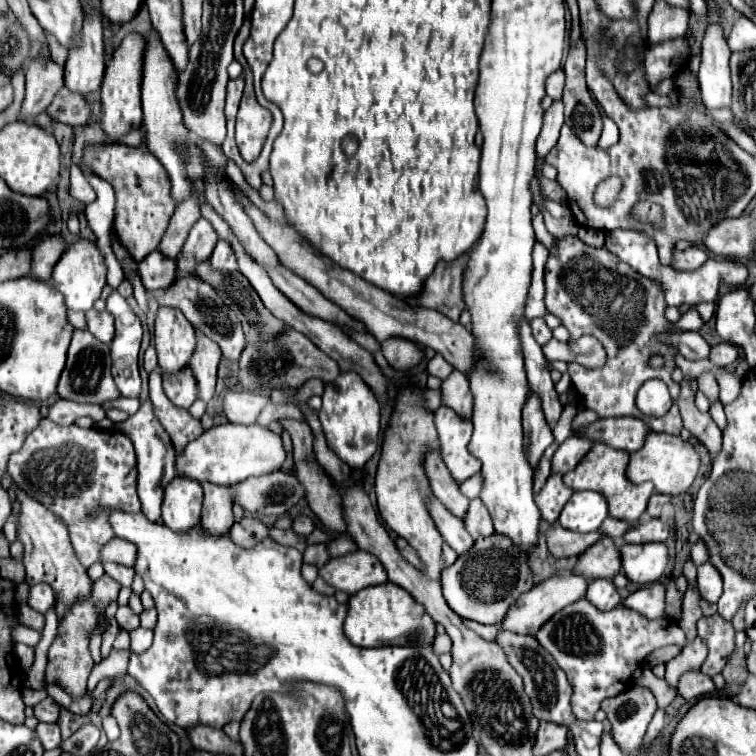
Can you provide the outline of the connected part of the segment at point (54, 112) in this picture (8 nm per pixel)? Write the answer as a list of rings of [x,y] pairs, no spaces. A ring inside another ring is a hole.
[[[61,88],[47,108],[47,114],[69,126],[83,126],[91,120],[91,104],[69,88]]]

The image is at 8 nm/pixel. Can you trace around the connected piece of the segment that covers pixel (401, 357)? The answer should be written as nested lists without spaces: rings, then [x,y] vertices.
[[[397,336],[381,342],[381,348],[383,348],[383,356],[387,358],[387,362],[397,370],[407,370],[423,358],[421,350],[411,340],[397,338]]]

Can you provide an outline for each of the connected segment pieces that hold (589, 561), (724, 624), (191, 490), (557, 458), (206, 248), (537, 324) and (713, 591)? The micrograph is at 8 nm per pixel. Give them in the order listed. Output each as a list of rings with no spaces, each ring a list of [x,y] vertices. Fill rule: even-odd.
[[[601,538],[597,544],[587,548],[575,562],[575,574],[581,574],[585,580],[595,578],[613,578],[621,572],[621,554],[615,548],[611,538]]]
[[[713,614],[703,616],[697,622],[697,634],[709,646],[707,660],[703,662],[703,672],[707,676],[715,676],[725,668],[729,656],[735,650],[735,630],[727,620],[723,620],[723,616]]]
[[[175,476],[163,494],[163,522],[175,532],[189,532],[199,526],[203,490],[197,480]]]
[[[569,436],[555,452],[551,460],[551,474],[565,474],[577,466],[577,462],[589,452],[593,446],[591,440],[579,438],[579,436]]]
[[[199,218],[195,222],[195,226],[191,228],[189,236],[187,236],[187,242],[181,250],[181,256],[177,258],[177,264],[179,264],[179,272],[185,274],[185,272],[193,272],[193,268],[201,262],[201,260],[207,260],[217,244],[219,236],[213,228],[213,224],[207,220],[207,218]]]
[[[537,318],[537,320],[531,320],[531,328],[533,328],[533,336],[535,340],[543,346],[551,340],[551,330],[547,328],[547,324],[543,322],[543,318]]]
[[[711,562],[697,568],[697,585],[701,597],[711,604],[717,603],[723,594],[723,578]]]

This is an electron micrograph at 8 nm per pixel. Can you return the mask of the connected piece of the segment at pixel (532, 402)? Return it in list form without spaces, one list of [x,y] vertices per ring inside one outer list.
[[[529,394],[529,400],[525,402],[523,430],[525,430],[525,444],[527,444],[527,460],[535,472],[545,448],[553,442],[553,432],[541,412],[539,396]]]

